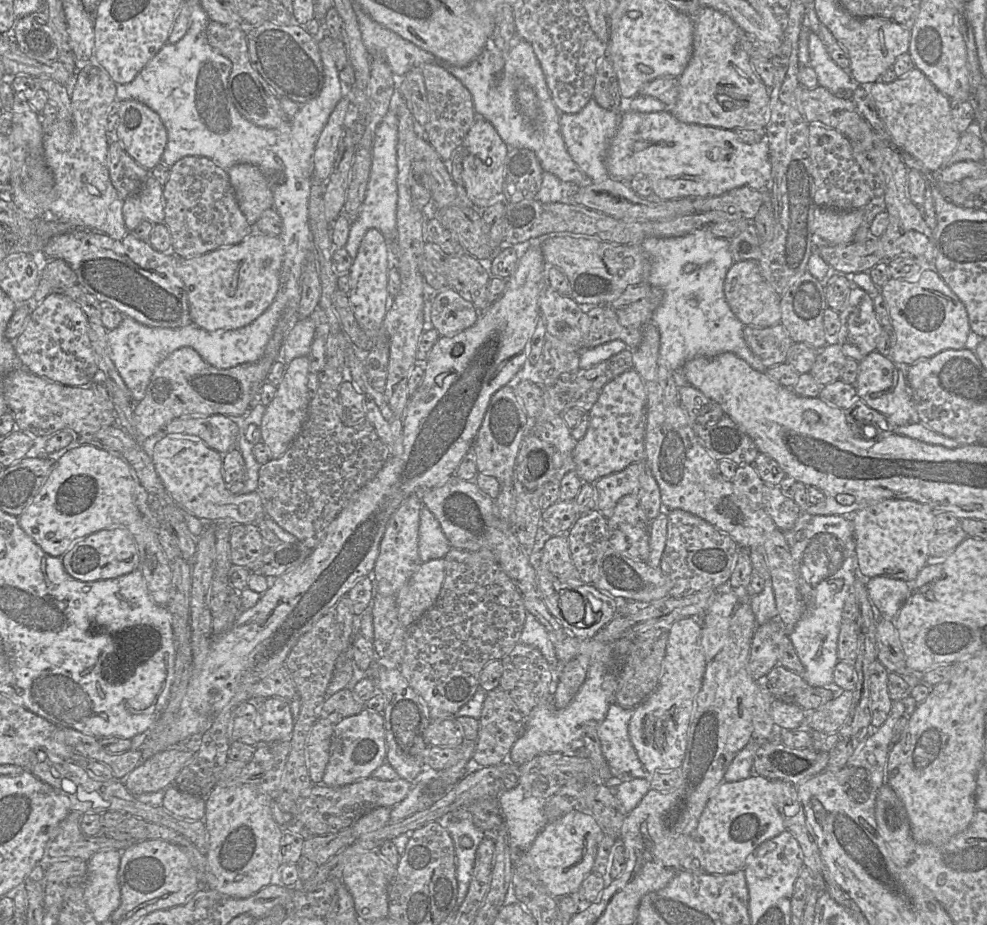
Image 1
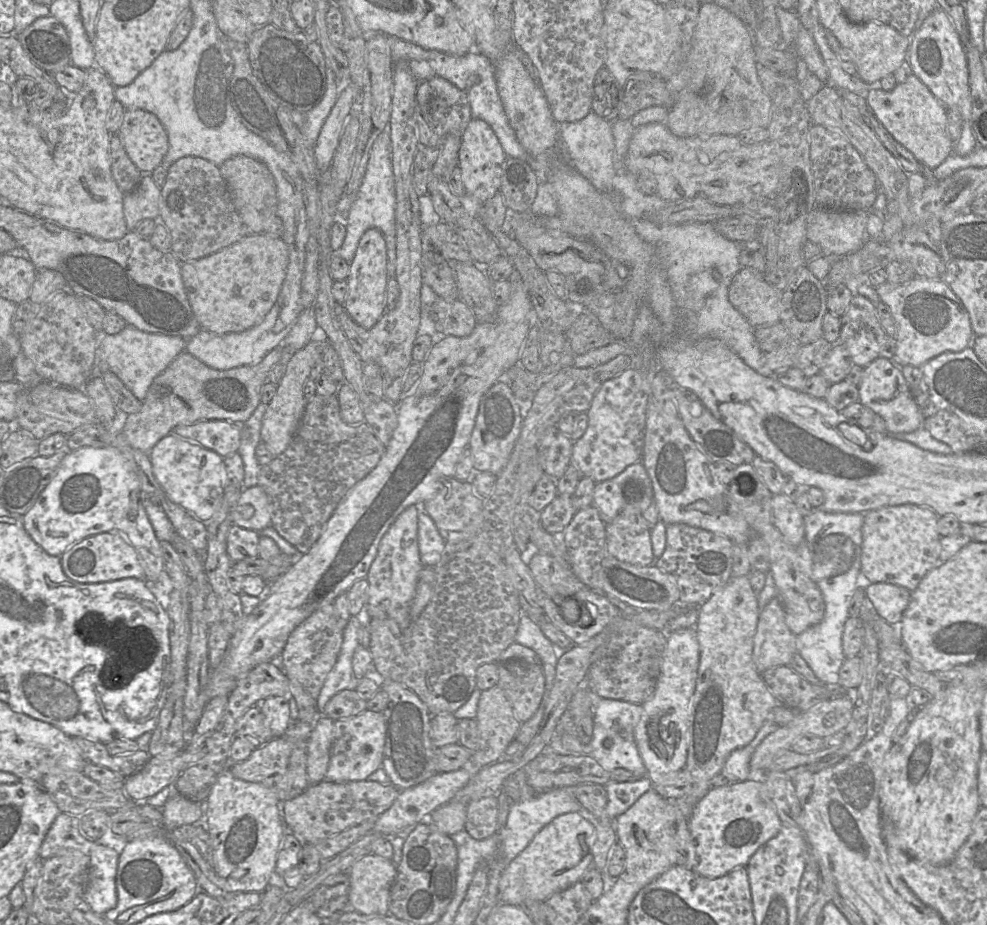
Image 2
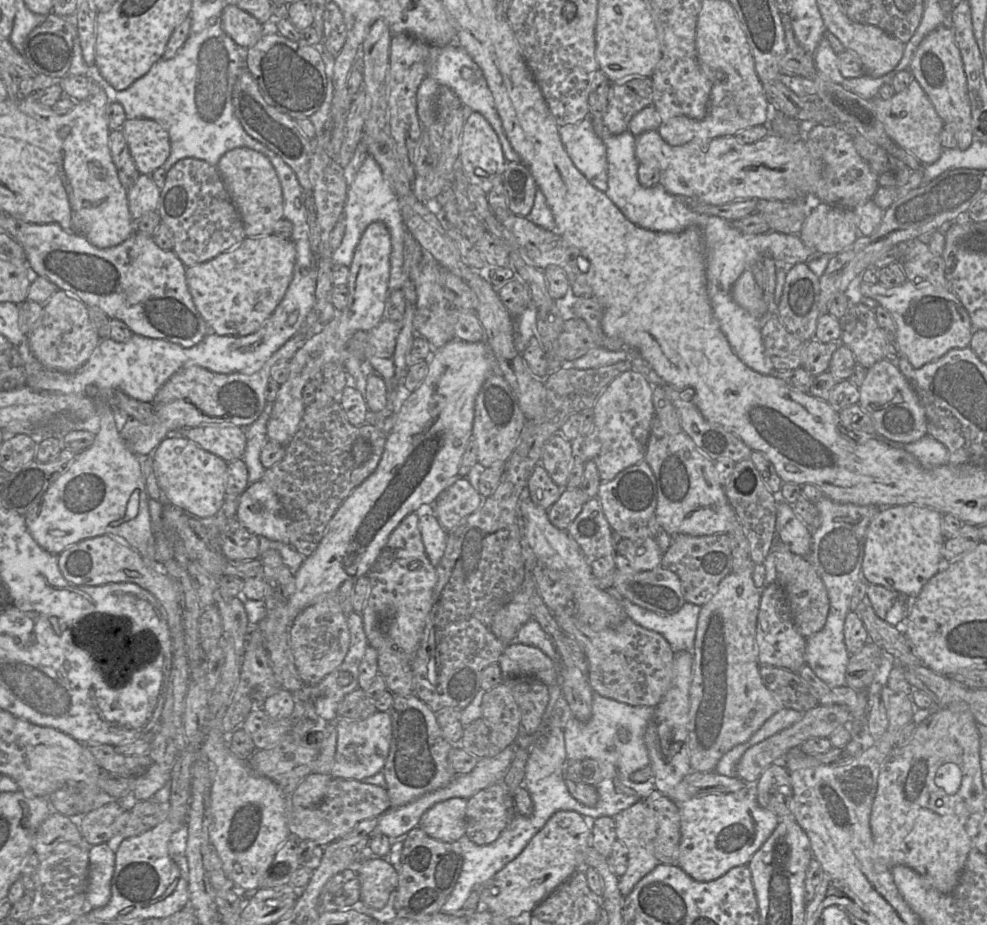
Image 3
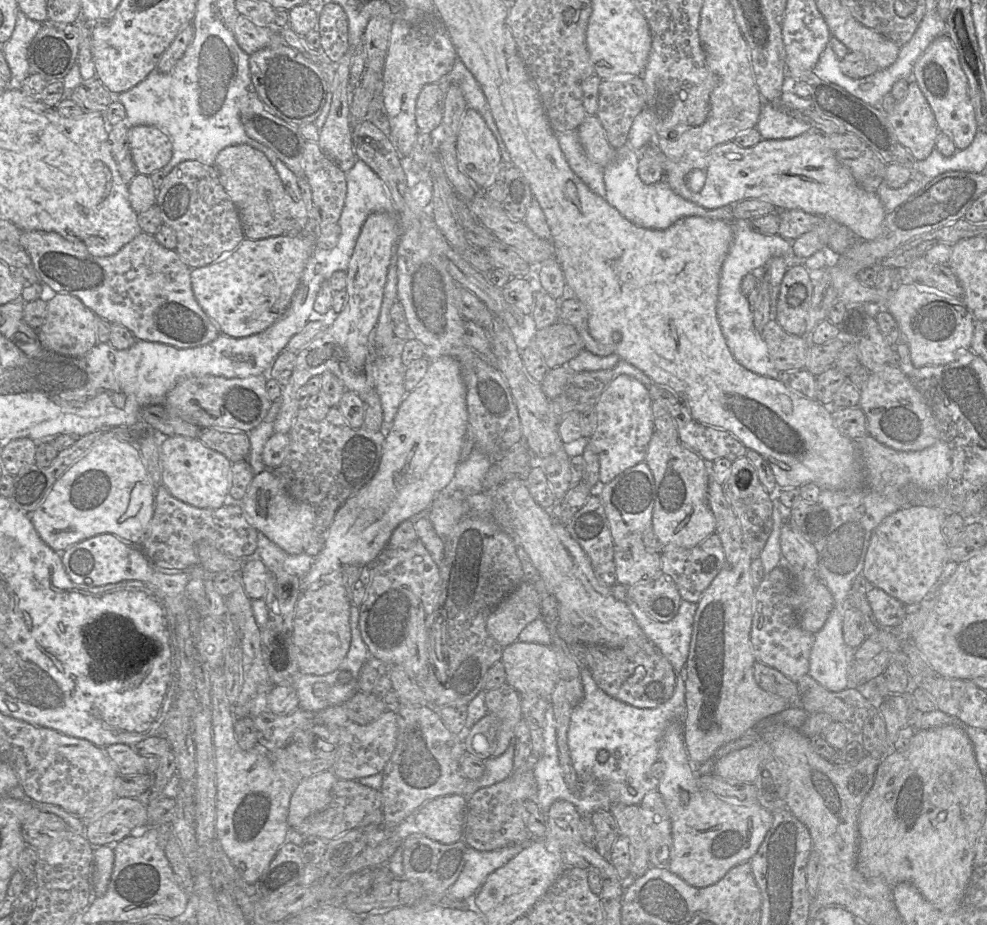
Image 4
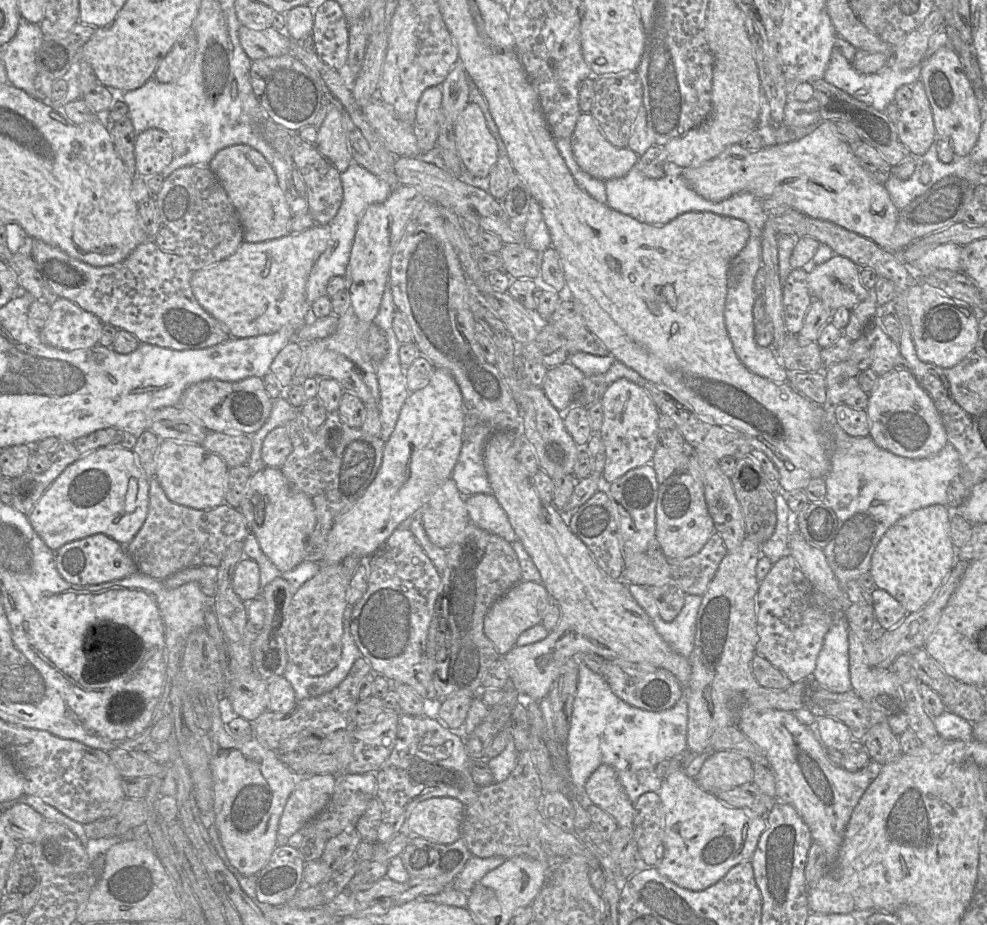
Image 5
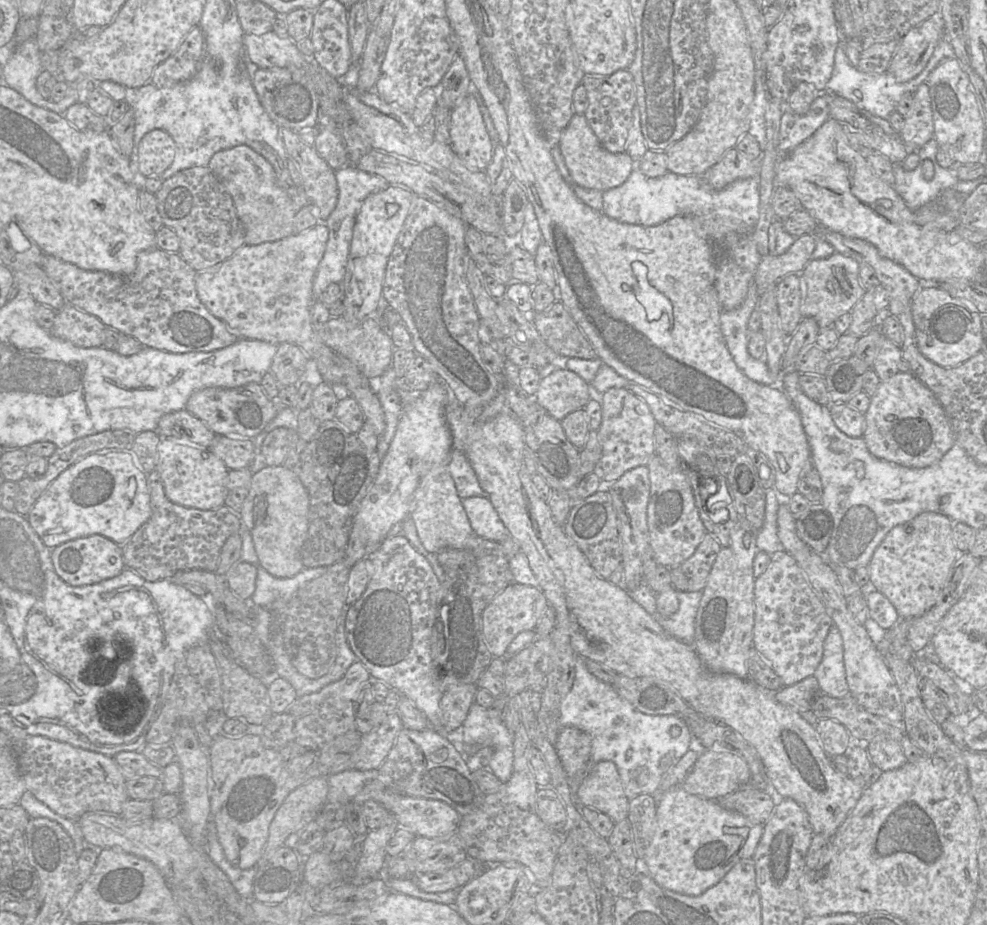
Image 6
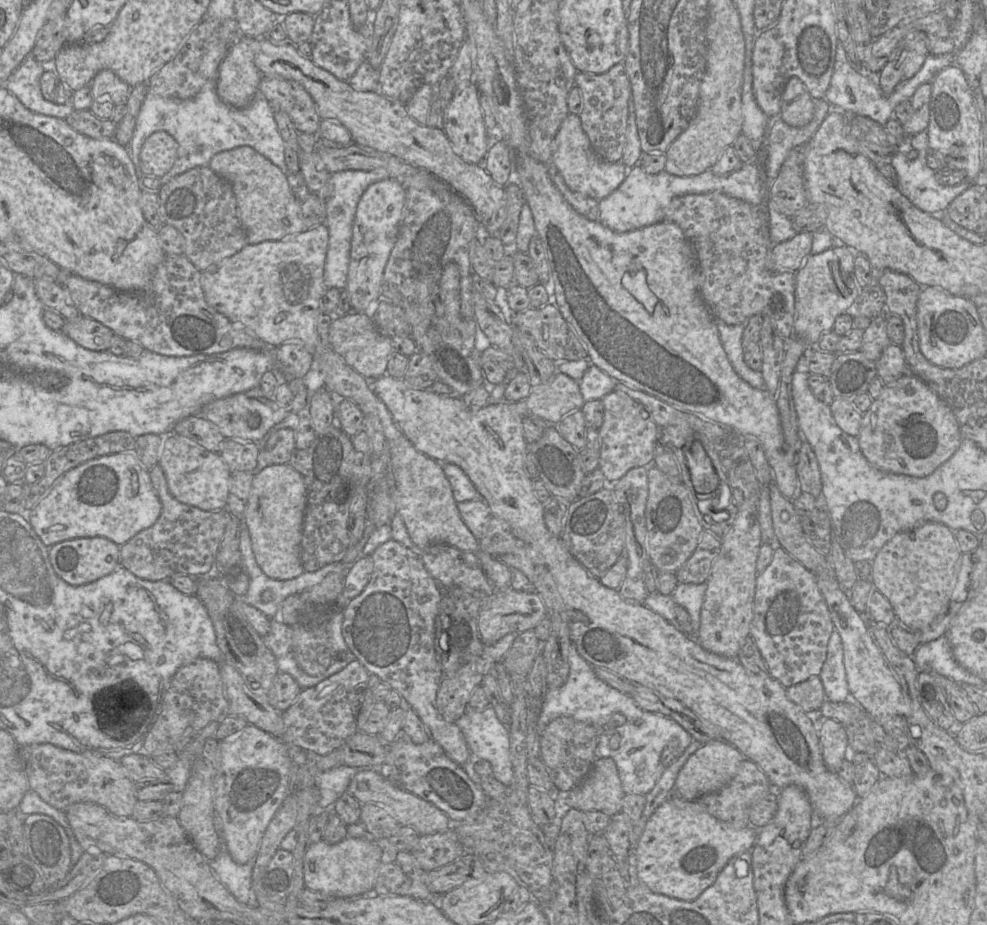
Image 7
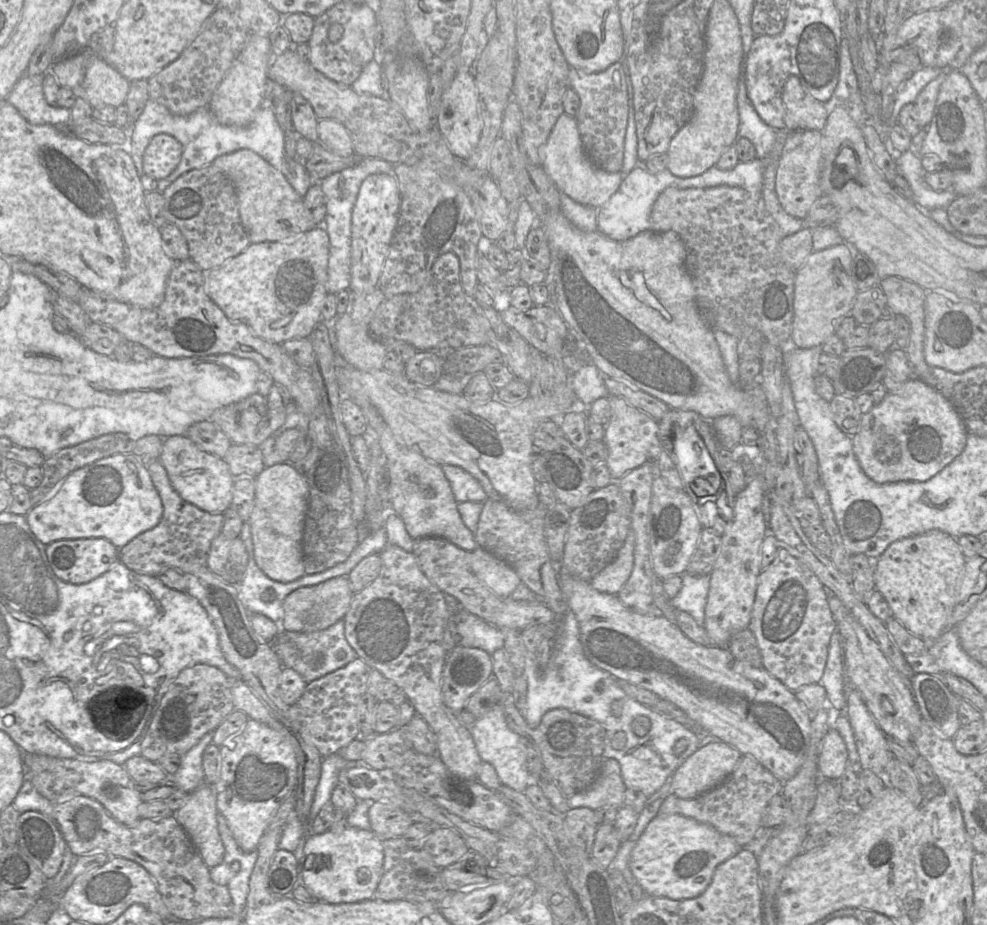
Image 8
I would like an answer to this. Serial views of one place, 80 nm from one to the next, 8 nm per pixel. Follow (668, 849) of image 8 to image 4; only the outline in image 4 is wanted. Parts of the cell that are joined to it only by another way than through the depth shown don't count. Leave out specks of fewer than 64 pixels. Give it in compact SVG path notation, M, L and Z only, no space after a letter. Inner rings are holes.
M673 722L664 732L659 757L664 764L657 791L667 807L672 832L668 869L687 884L703 888L721 880L736 865L750 862L762 844L773 821L773 814L758 803L733 805L702 791L684 743L681 722Z

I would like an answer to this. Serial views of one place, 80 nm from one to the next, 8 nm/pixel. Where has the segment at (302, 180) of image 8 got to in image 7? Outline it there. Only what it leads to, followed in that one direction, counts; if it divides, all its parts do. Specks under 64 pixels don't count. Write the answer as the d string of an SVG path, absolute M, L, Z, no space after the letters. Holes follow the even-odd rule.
M208 81L198 94L187 100L161 97L148 91L140 108L131 141L128 145L131 161L141 182L140 152L145 140L156 131L166 131L178 143L177 158L168 173L160 178L165 185L177 175L192 168L208 166L212 157L222 151L249 146L276 165L287 177L295 198L304 202L310 192L301 172L291 173L285 163L285 142L280 136L274 111L265 96L258 90L251 103L242 109L233 108L218 96L217 81Z

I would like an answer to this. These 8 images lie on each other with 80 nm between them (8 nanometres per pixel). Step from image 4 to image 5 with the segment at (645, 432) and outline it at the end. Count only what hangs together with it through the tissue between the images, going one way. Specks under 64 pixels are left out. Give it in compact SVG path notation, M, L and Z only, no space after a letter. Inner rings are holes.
M620 378L611 383L601 398L603 423L599 436L605 448L605 465L601 477L608 483L652 461L658 439L659 410L638 384Z

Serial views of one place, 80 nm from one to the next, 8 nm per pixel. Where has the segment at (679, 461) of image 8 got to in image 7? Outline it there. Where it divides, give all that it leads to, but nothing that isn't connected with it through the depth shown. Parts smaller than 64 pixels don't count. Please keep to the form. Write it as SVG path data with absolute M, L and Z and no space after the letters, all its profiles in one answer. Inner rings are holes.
M695 440L692 443L690 449L686 451L686 459L696 494L714 492L719 485L719 477L700 441Z

